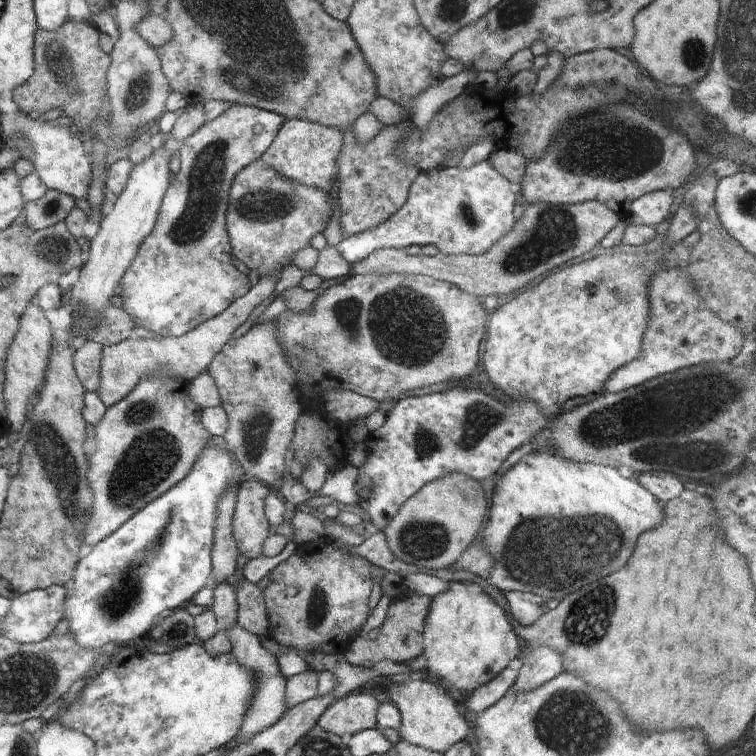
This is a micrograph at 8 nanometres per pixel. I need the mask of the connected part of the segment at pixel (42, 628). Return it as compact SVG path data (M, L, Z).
M60 585L54 588L34 589L33 591L18 594L11 600L11 612L3 626L3 634L21 643L37 643L52 634L54 628L65 616L66 601L69 597L69 590Z

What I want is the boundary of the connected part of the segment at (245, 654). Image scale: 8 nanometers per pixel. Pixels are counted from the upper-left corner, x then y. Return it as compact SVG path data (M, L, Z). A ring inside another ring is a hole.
M238 622L226 630L226 633L231 644L231 653L240 664L243 664L255 674L259 682L257 693L253 698L253 704L250 705L249 710L245 714L245 720L242 723L239 734L236 736L236 738L245 736L245 740L249 740L255 734L272 726L288 710L286 698L284 697L287 679L279 670L277 657L262 645L260 637L248 632Z

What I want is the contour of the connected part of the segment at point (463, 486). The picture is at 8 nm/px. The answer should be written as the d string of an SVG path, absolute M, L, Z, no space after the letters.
M450 471L427 482L407 498L382 531L398 560L414 564L420 572L430 574L431 570L451 568L478 538L488 512L488 494L482 491L480 481L458 471Z

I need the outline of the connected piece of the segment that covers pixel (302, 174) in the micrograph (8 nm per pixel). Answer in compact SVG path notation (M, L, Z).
M285 119L261 159L283 177L309 187L324 189L330 197L330 188L338 172L337 158L342 143L343 136L337 128L304 119Z

